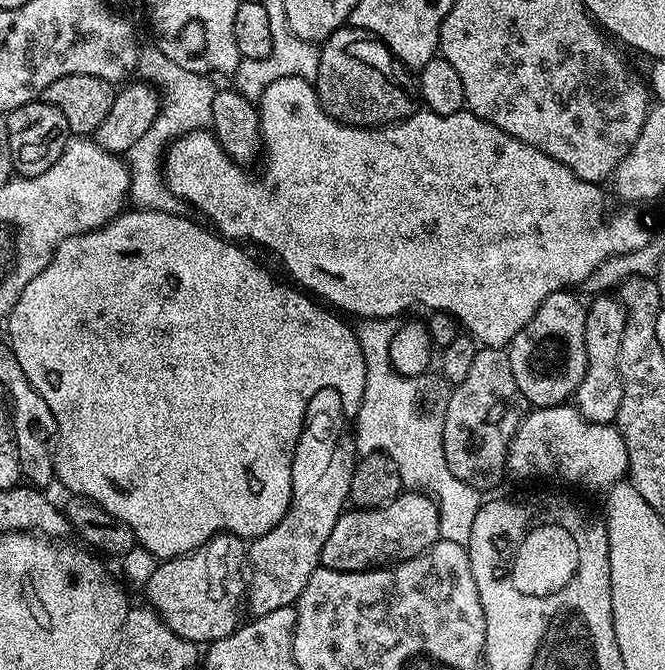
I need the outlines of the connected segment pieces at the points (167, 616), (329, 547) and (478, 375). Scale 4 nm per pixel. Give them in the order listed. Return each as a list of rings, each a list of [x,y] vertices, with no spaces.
[[[222,532],[210,537],[205,544],[193,552],[159,561],[142,592],[143,595],[148,595],[147,603],[160,615],[162,622],[166,626],[170,626],[170,630],[174,630],[182,638],[186,638],[198,646],[207,646],[215,640],[226,638],[242,623],[240,608],[242,612],[242,601],[246,596],[247,564],[248,548],[245,541],[230,532]]]
[[[404,490],[381,508],[344,511],[334,530],[330,530],[326,546],[322,546],[320,563],[339,572],[382,568],[422,554],[439,539],[440,523],[435,500],[422,492]]]
[[[487,346],[477,349],[466,378],[451,391],[448,405],[442,408],[446,466],[450,466],[454,478],[462,478],[466,486],[481,490],[496,488],[506,476],[510,442],[530,411],[528,400],[522,390],[518,390],[518,382],[514,382],[507,351]]]

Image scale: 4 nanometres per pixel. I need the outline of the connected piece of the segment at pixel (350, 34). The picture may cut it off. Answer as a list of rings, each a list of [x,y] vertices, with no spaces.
[[[343,26],[329,34],[320,48],[318,74],[314,77],[320,104],[335,120],[357,126],[399,124],[421,107],[418,84],[393,52],[372,33]]]

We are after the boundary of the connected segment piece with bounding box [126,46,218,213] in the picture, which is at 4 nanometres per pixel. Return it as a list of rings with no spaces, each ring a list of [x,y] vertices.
[[[144,46],[140,50],[140,60],[136,64],[136,72],[141,81],[147,82],[160,93],[160,113],[154,118],[154,124],[126,154],[128,165],[128,194],[137,209],[149,208],[159,212],[183,213],[186,205],[168,189],[164,182],[162,157],[166,149],[177,136],[185,136],[188,132],[207,129],[212,122],[211,110],[214,107],[214,94],[217,85],[212,85],[213,77],[203,72],[182,70],[178,62],[170,62],[166,54],[162,54],[155,46]]]

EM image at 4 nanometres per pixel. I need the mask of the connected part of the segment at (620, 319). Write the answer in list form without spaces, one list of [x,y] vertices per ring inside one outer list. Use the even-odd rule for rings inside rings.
[[[612,294],[597,295],[586,308],[586,362],[588,369],[576,388],[574,406],[590,422],[613,423],[622,406],[624,391],[618,366],[622,334],[626,326],[624,305]]]

